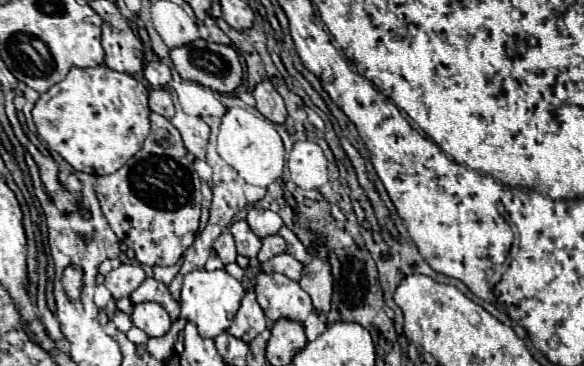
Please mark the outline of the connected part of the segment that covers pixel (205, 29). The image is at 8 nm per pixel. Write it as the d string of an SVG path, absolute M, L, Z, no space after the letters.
M214 24L212 26L201 25L199 27L200 37L206 42L214 42L217 44L230 45L231 40L220 30L220 28Z

